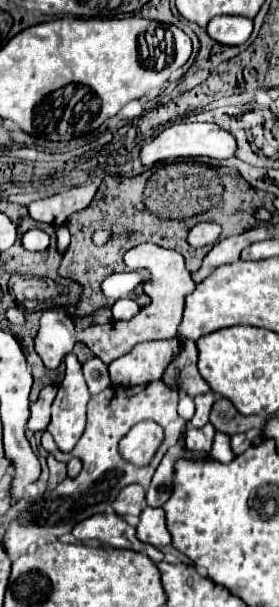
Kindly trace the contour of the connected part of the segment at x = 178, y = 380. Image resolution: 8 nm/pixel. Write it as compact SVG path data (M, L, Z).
M184 341L180 353L176 355L174 365L168 365L168 369L164 371L162 381L168 387L178 387L180 391L184 391L190 397L208 393L210 387L200 377L198 367L196 367L196 361L198 361L198 351L196 351L194 341Z

